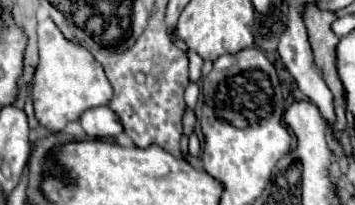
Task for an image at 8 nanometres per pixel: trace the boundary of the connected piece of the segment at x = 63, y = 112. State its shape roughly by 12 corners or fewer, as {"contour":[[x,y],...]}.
{"contour":[[48,18],[38,24],[34,116],[62,132],[106,106],[94,56]]}

